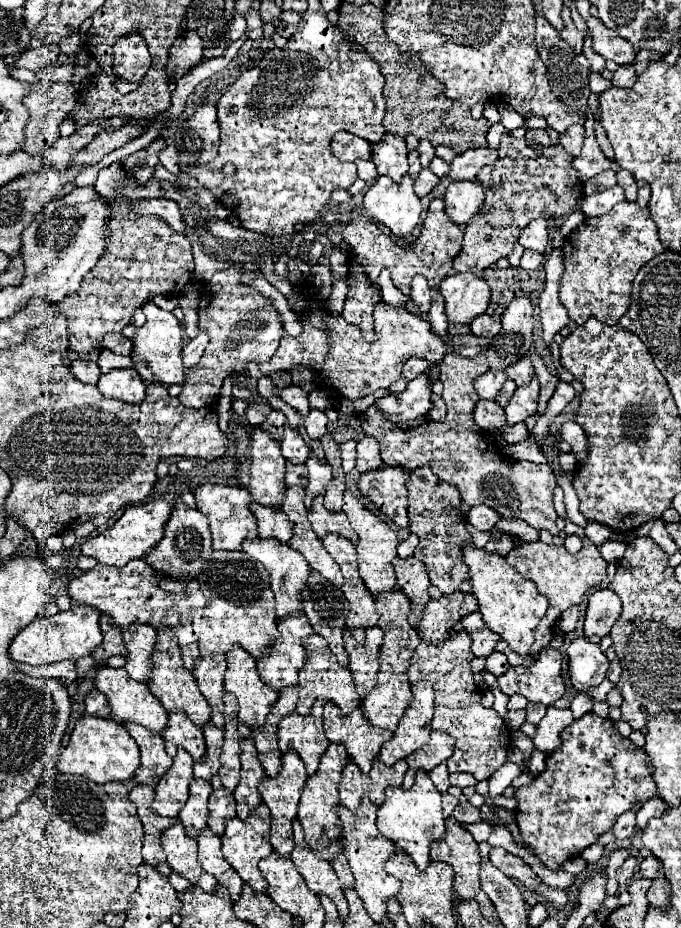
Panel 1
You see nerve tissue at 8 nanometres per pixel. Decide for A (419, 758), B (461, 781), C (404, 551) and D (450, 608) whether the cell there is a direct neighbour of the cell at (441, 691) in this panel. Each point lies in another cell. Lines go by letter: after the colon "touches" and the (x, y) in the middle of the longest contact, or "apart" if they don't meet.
A: touches (451, 737)
B: touches (465, 772)
C: apart
D: touches (439, 642)

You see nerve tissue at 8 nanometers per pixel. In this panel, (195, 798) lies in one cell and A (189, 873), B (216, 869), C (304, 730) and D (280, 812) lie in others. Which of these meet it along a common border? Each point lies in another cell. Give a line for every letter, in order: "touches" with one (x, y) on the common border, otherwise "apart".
A: touches (185, 830)
B: touches (201, 832)
C: apart
D: apart

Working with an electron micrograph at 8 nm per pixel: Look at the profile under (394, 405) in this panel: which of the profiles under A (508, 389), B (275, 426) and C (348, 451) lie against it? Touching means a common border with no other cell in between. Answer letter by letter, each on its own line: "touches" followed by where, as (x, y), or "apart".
A: apart
B: apart
C: apart

